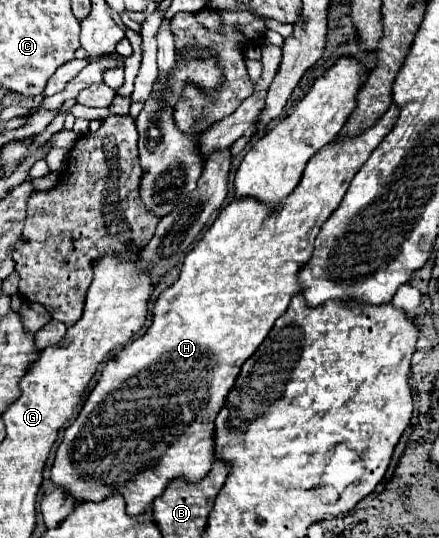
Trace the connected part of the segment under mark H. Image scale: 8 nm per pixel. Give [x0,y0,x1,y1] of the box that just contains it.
[50,104,398,518]

